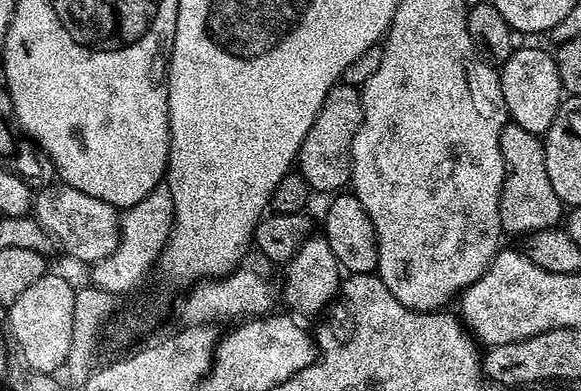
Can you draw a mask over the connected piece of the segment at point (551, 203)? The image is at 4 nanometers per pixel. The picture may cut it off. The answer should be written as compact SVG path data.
M507 123L505 130L500 134L500 150L506 163L506 177L502 183L498 207L503 233L515 232L522 238L531 232L555 227L563 219L563 202L556 198L556 190L552 190L552 182L548 182L545 149L546 145L539 133L524 130L524 126L519 124Z

